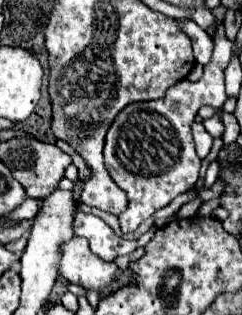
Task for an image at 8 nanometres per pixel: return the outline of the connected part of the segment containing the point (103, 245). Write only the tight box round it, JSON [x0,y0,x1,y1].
[73,212,156,262]

